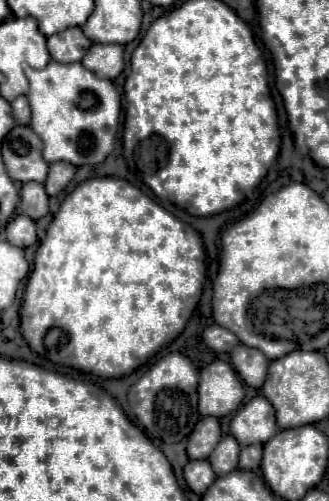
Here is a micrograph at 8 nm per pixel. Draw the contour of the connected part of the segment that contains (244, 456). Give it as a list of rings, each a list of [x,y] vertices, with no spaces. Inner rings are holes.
[[[253,444],[245,446],[239,456],[239,468],[241,470],[259,470],[261,466],[261,456],[263,456],[263,444]]]

